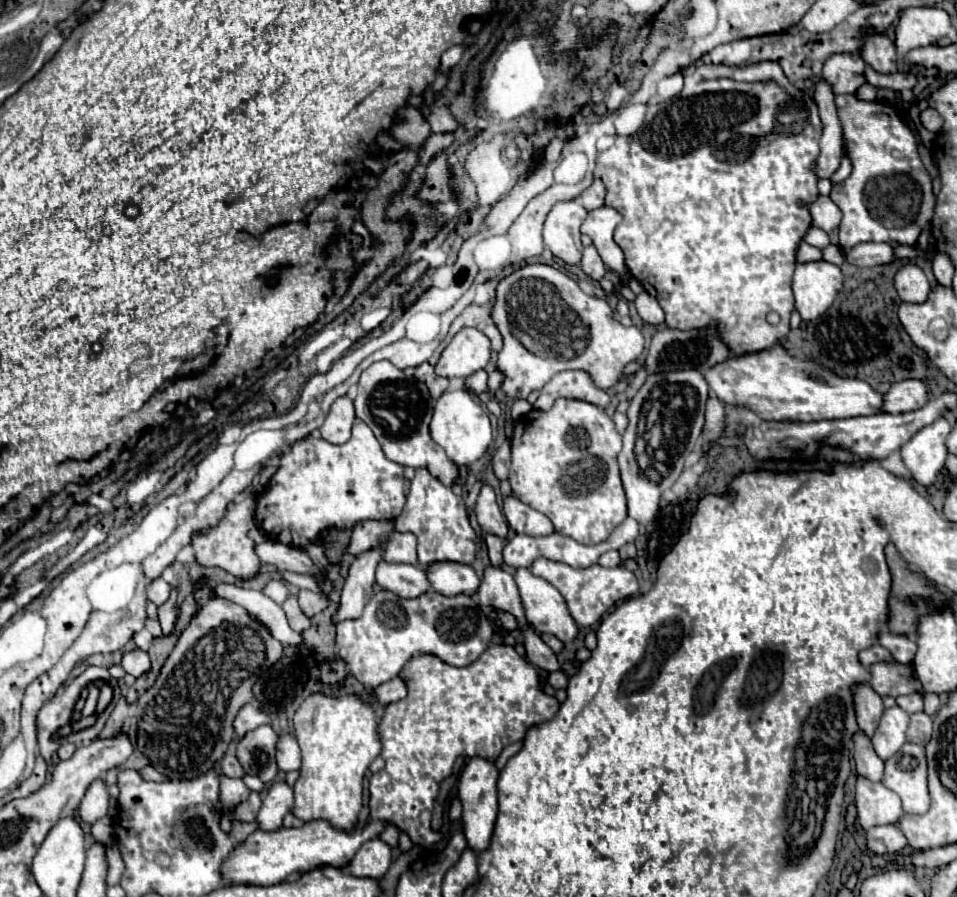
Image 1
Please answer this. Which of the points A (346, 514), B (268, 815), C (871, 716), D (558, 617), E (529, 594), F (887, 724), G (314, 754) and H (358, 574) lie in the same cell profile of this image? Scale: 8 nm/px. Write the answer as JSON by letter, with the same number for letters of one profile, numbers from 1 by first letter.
{"A":1,"B":2,"C":3,"D":4,"E":4,"F":5,"G":6,"H":7}

